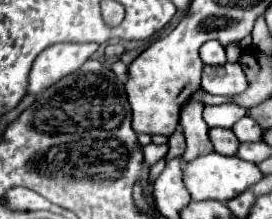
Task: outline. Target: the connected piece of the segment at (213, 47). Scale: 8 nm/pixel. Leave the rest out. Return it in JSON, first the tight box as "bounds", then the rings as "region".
{"bounds":[200,40,226,66],"region":[[[208,40],[200,48],[200,58],[206,66],[222,66],[226,64],[226,52],[217,40]]]}

